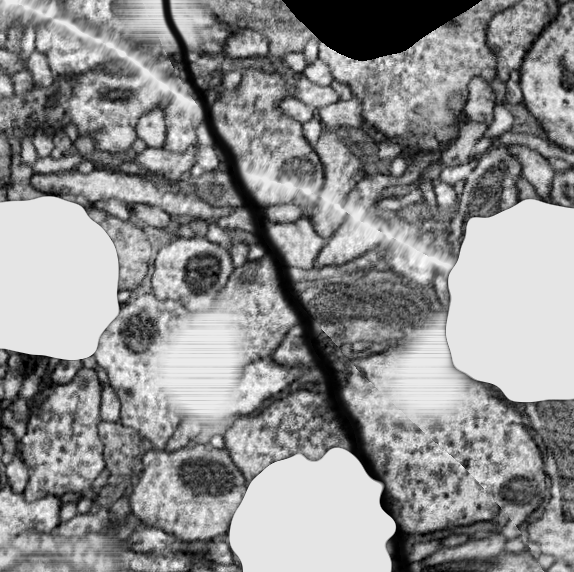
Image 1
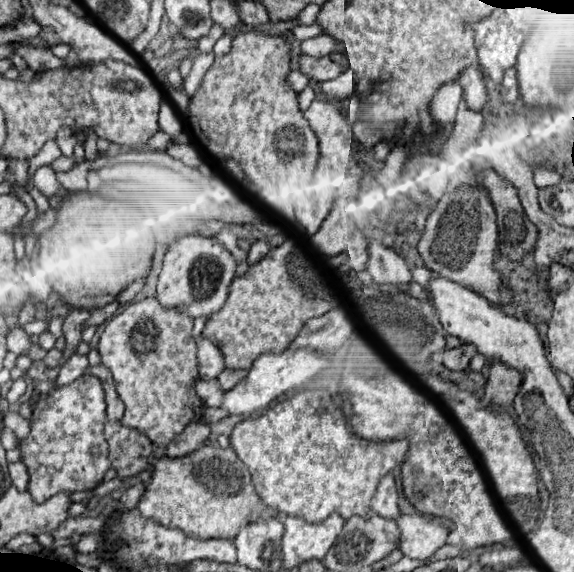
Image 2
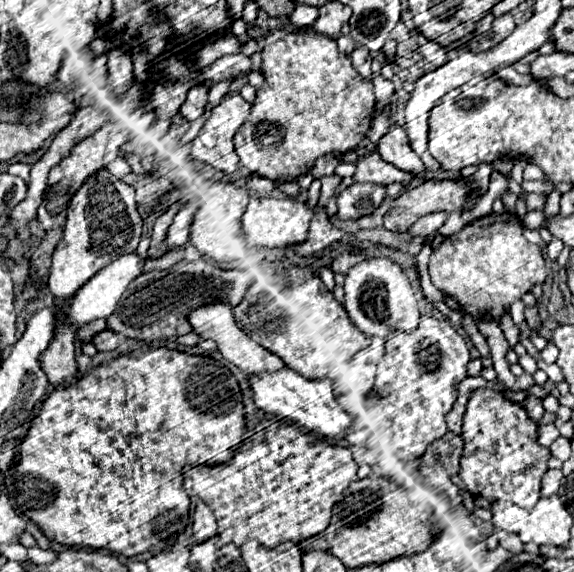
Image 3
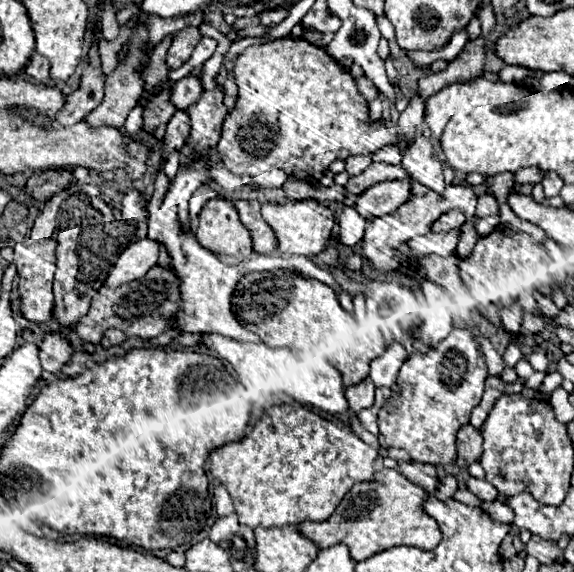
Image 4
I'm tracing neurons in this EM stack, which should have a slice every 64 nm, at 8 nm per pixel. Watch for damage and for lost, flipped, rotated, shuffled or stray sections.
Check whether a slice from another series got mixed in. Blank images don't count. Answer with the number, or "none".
none

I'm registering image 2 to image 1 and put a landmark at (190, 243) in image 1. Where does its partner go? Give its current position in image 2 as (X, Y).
(197, 239)

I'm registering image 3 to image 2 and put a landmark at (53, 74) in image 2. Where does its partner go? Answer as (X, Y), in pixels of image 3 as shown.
(531, 93)

